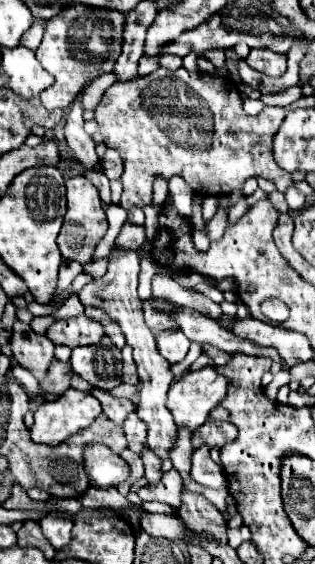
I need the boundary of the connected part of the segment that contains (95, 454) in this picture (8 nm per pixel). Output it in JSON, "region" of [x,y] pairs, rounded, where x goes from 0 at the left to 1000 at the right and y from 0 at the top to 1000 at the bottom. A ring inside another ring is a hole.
{"region":[[[283,787],[270,794],[270,837],[302,865],[378,862],[410,848],[410,823],[359,805],[333,787]]]}

